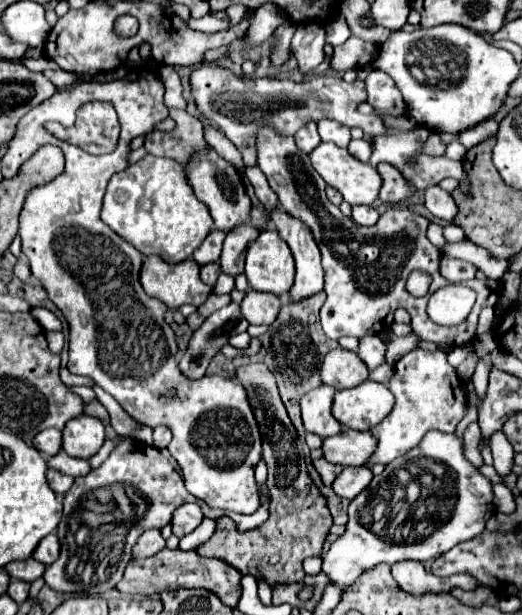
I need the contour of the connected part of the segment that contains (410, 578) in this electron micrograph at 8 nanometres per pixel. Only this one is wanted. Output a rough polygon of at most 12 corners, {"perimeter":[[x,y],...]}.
{"perimeter":[[422,563],[392,565],[394,581],[410,595],[472,589],[470,575],[436,577]]}

